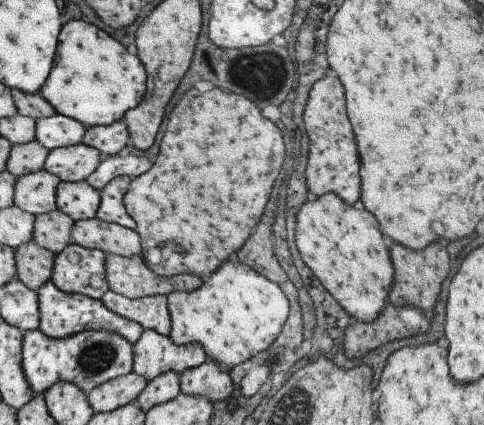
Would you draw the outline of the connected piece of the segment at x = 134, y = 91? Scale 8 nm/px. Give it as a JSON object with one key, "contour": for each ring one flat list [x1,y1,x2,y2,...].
{"contour":[[86,20,64,21,57,52,50,75,40,88,39,94,50,102,56,113,80,121,86,128,107,126,122,119,129,109,137,106,147,92,147,73,136,53,131,54,124,44,112,37,108,30,100,29]]}

